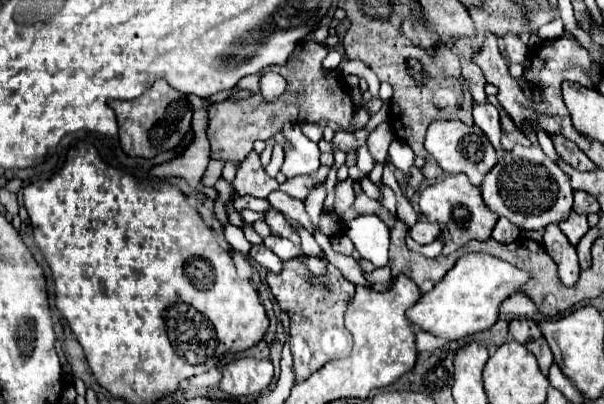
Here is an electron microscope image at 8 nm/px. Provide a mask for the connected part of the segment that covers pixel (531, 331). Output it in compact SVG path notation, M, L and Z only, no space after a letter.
M513 319L509 323L509 331L515 337L515 341L519 341L519 343L527 343L531 339L539 339L541 337L539 325L533 319Z

